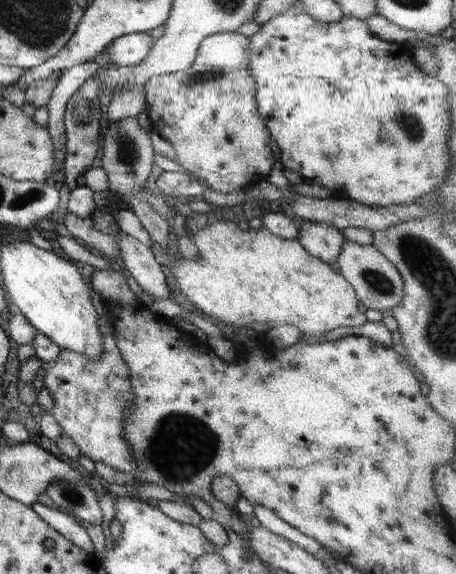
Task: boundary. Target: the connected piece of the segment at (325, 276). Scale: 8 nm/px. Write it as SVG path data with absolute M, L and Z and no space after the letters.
M236 221L213 222L190 238L198 249L198 259L176 259L172 271L184 298L192 302L196 311L202 312L208 320L234 328L251 322L267 322L271 328L276 324L290 324L302 332L303 338L319 337L328 330L357 327L366 322L364 313L356 307L359 302L348 281L340 273L334 273L328 263L312 258L297 241L283 240L262 226L242 231L236 226Z

